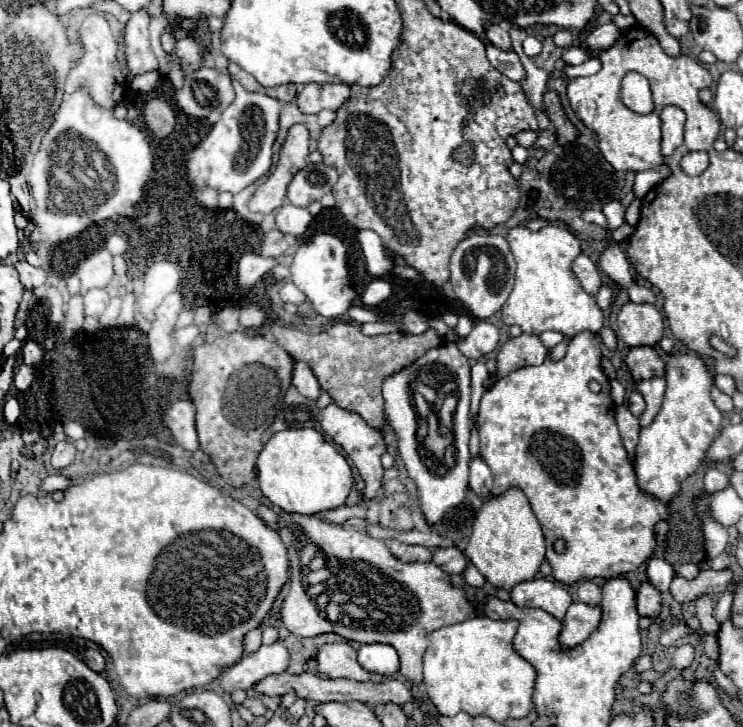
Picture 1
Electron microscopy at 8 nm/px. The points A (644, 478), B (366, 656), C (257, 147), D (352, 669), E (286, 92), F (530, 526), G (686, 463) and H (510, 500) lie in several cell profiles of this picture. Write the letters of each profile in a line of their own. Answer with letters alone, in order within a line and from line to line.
A G
B
C
D
E
F H

